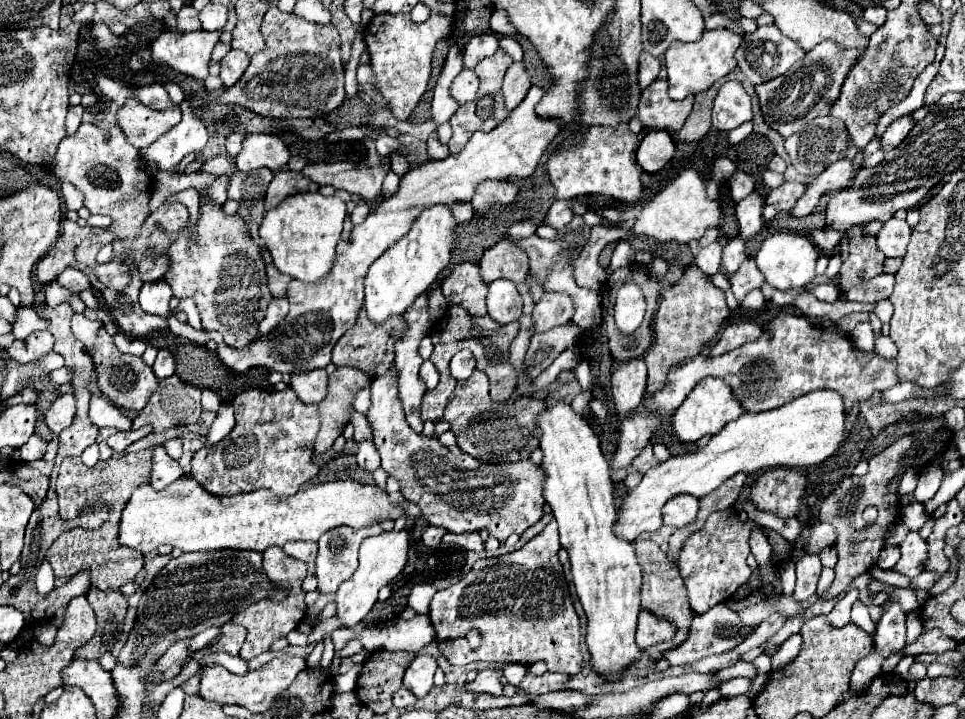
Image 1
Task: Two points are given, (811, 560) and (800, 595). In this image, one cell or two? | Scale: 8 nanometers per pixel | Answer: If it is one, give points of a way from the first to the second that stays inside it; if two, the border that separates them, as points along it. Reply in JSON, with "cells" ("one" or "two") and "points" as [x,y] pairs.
{"cells":"one","points":[[802,578]]}

